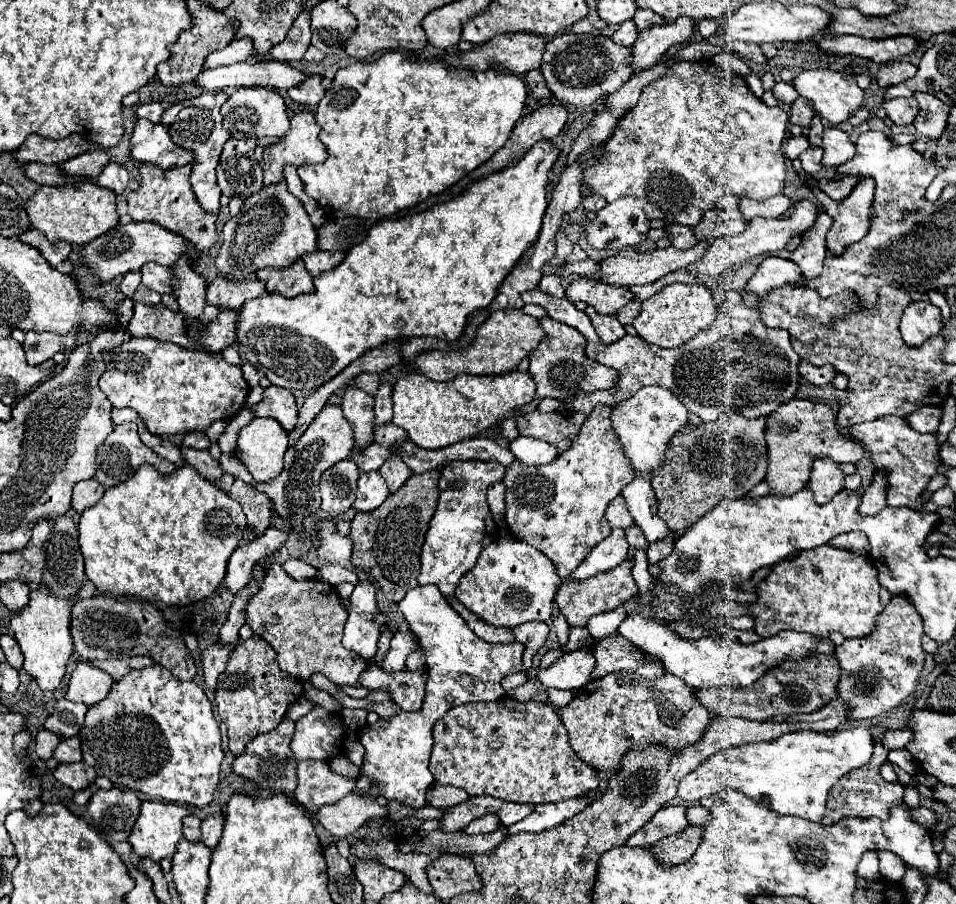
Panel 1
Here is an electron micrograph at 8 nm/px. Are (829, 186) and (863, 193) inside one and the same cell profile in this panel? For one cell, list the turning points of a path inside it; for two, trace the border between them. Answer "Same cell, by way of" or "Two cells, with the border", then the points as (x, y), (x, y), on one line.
Two cells, with the border (812, 189), (820, 189), (833, 201), (840, 201), (847, 198), (853, 192), (853, 189), (861, 183), (861, 178)

